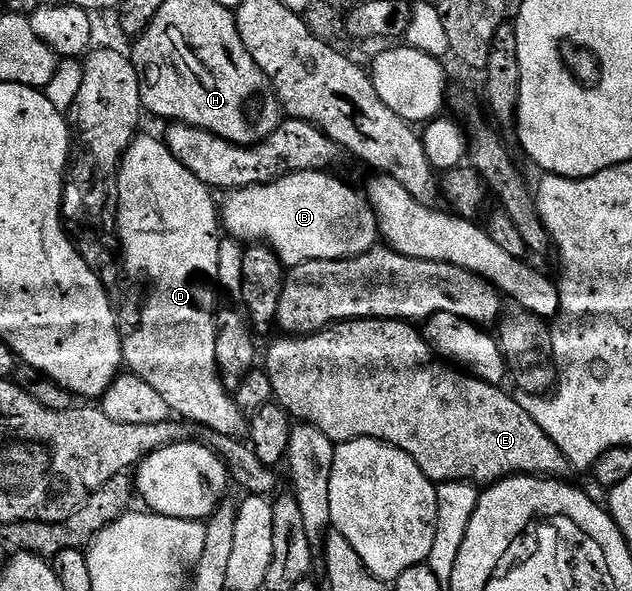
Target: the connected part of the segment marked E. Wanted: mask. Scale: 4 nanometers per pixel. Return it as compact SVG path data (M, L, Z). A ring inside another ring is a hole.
M354 318L348 322L338 322L332 326L326 326L325 329L318 330L316 334L281 336L278 342L270 344L266 354L264 351L263 369L265 375L271 380L273 397L277 405L289 411L294 419L311 423L315 428L319 428L319 432L323 432L323 436L327 436L335 444L350 442L356 438L374 438L380 442L391 444L395 448L407 452L407 456L411 456L411 460L415 460L415 464L419 464L419 468L423 468L423 472L434 484L454 480L474 484L492 484L515 474L565 476L568 475L565 473L570 473L569 460L559 450L559 444L555 444L555 440L551 440L551 436L547 436L547 432L543 432L543 428L539 428L539 424L535 424L535 420L531 420L531 416L527 416L527 412L523 412L523 408L512 393L509 395L501 386L492 386L483 380L474 378L468 372L462 372L460 369L446 364L423 337L422 331L408 321L388 318Z

